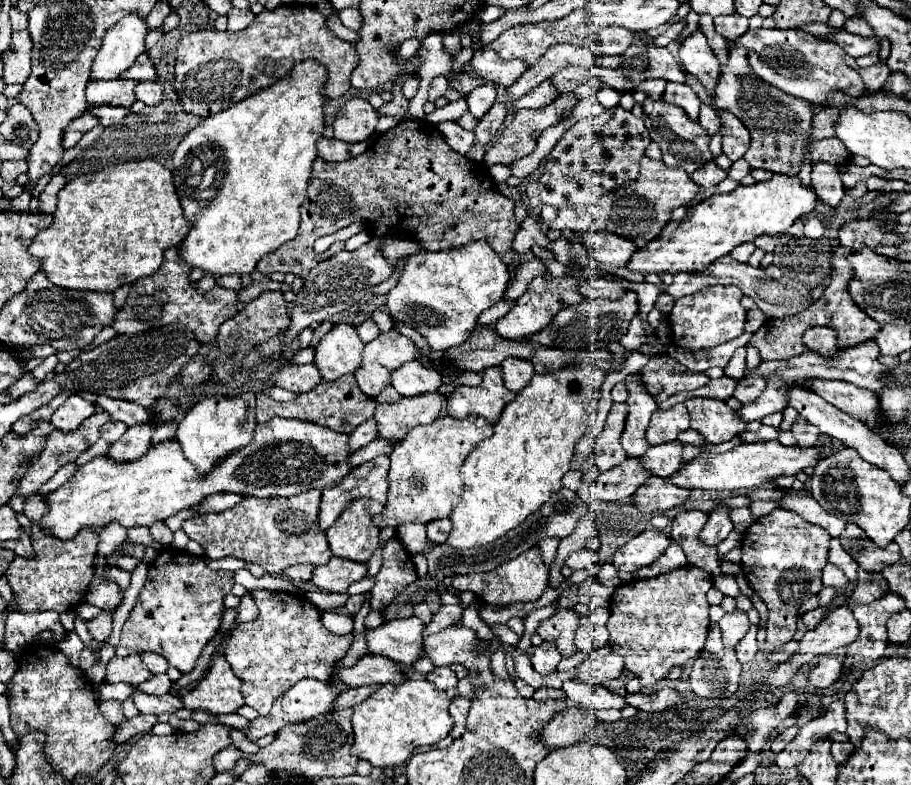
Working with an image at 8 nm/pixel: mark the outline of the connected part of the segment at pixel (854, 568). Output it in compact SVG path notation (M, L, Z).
M832 538L832 540L830 540L828 562L834 564L834 566L838 566L838 568L844 572L844 576L846 576L852 584L856 584L856 580L858 580L858 564L856 564L856 562L848 556L848 552L840 546L840 540L838 540L838 538Z

